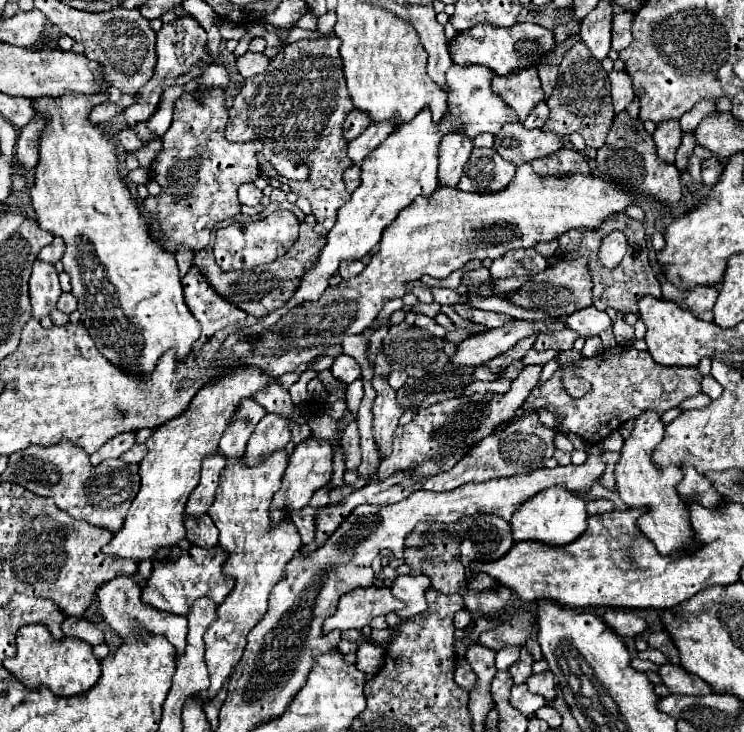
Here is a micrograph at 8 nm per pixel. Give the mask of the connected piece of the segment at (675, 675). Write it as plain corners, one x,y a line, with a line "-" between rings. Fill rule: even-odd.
662,664
658,676
668,686
670,694
692,694
692,696
706,696
712,694
712,688
698,676
686,672
682,666

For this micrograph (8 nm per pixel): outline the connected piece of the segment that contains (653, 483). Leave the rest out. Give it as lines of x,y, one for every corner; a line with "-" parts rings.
646,410
646,414
640,414
636,418
636,424
630,432
630,436
624,440
624,446
620,450
620,460
614,468
616,484
620,498
628,508
648,508
638,518
638,528
642,534
656,546
658,554
670,556
676,552
692,552
698,550
702,544
696,540
696,534
690,526
690,514
688,504
678,494
678,482
684,478
682,468
670,466
670,478
662,476
662,470
656,468
650,462
650,452
662,442
666,424
660,420
660,414
654,414
652,410

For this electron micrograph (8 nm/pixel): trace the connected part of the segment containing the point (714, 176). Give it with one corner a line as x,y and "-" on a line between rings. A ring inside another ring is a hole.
710,158
710,160
702,162
702,182
704,184
708,184
708,186
716,184
720,172
722,172
722,164
716,158

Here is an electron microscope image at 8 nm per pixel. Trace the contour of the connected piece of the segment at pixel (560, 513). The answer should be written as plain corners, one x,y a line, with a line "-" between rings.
552,486
522,502
510,520
510,528
516,542
540,540
546,544
570,544
586,530
586,518
586,500
582,496
566,490
564,486

